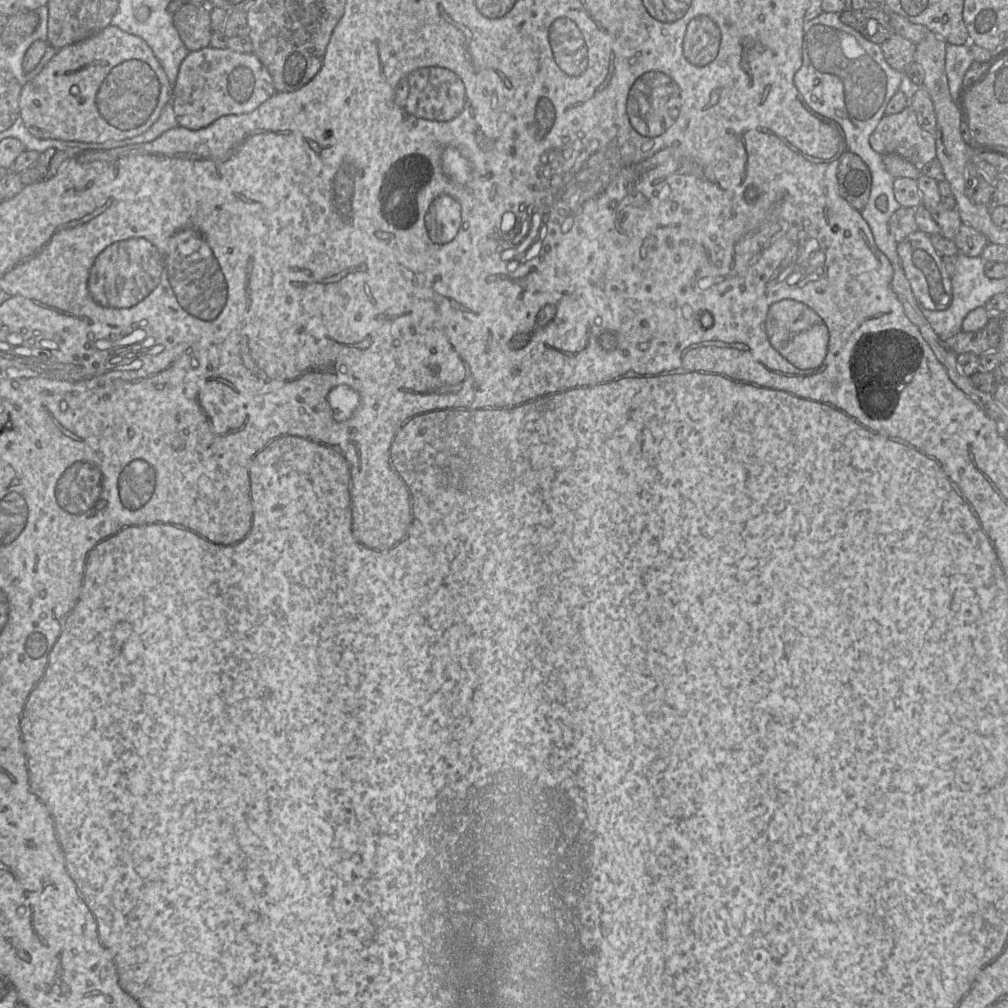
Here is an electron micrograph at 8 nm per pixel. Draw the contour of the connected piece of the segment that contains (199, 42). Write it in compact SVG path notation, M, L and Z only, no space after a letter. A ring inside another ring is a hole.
M186 3L174 15L173 23L189 51L210 46L211 8L204 3Z

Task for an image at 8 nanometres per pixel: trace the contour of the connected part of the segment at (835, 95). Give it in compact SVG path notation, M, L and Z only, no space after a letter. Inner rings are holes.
M824 12L816 18L805 22L803 29L802 65L794 76L794 84L805 102L817 113L836 121L843 129L847 150L857 154L868 166L871 173L871 190L866 206L860 211L867 222L875 244L889 259L892 265L900 265L897 253L897 242L888 229L891 215L901 205L895 199L893 191L894 177L886 170L882 155L872 149L869 143L870 134L885 114L885 109L892 96L899 90L903 71L893 69L886 61L880 45L865 39L860 33L840 21L839 14ZM880 195L887 197L887 207L881 211L876 207Z

